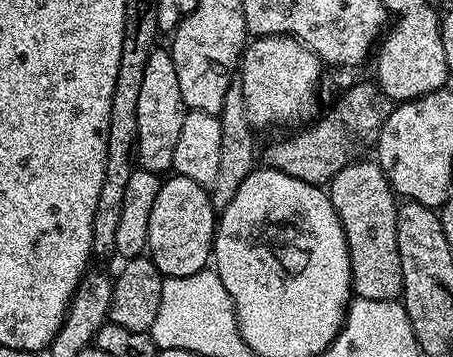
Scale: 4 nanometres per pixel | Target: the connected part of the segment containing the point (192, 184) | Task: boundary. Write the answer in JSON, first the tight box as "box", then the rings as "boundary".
{"box":[148,176,216,278],"boundary":[[[167,176],[156,195],[156,203],[152,203],[152,219],[148,219],[148,256],[163,278],[196,275],[211,264],[215,228],[216,214],[210,202],[207,186],[187,177]]]}

